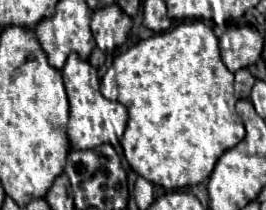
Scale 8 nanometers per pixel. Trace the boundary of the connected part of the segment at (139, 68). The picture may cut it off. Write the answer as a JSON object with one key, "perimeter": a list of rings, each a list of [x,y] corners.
{"perimeter":[[[185,20],[178,24],[178,27],[170,29],[170,31],[164,31],[164,33],[156,33],[140,43],[136,43],[132,49],[128,49],[126,53],[120,53],[112,67],[106,71],[106,75],[102,77],[102,83],[100,83],[100,91],[106,99],[110,101],[120,101],[126,109],[128,109],[128,125],[126,125],[126,131],[122,135],[122,149],[124,149],[124,155],[130,163],[130,167],[142,175],[144,179],[148,179],[150,183],[156,183],[164,189],[180,189],[180,187],[190,187],[190,185],[198,185],[202,183],[204,179],[210,177],[212,169],[214,169],[214,163],[218,161],[218,155],[222,155],[226,149],[238,145],[242,139],[244,139],[244,125],[242,121],[238,121],[238,115],[236,115],[236,97],[234,95],[234,73],[230,73],[226,69],[226,65],[222,63],[220,59],[220,49],[218,49],[218,39],[216,35],[212,33],[212,29],[208,25],[204,25],[202,21],[198,20]]]}

